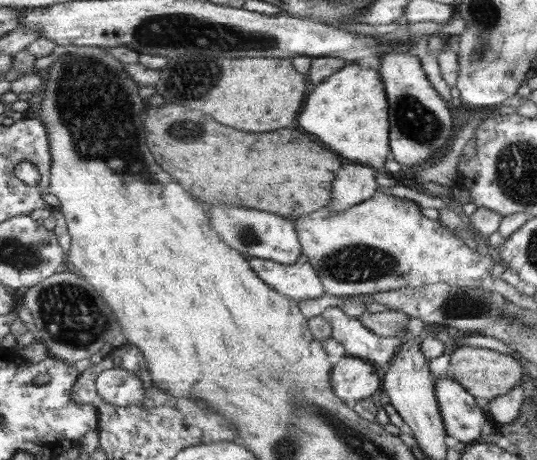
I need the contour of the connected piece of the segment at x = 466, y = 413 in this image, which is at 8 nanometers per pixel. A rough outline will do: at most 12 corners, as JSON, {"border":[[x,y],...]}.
{"border":[[449,373],[436,398],[449,436],[481,438],[487,414]]}

